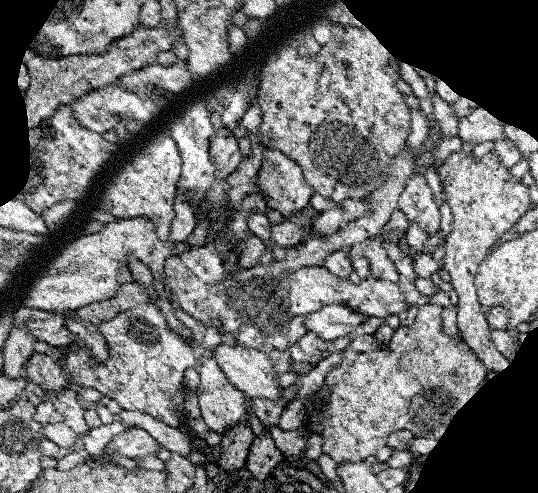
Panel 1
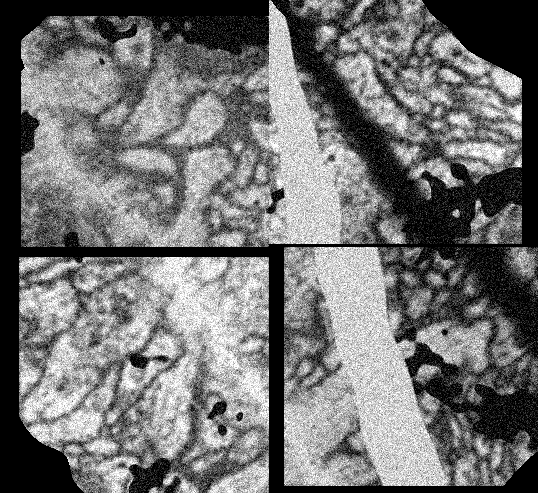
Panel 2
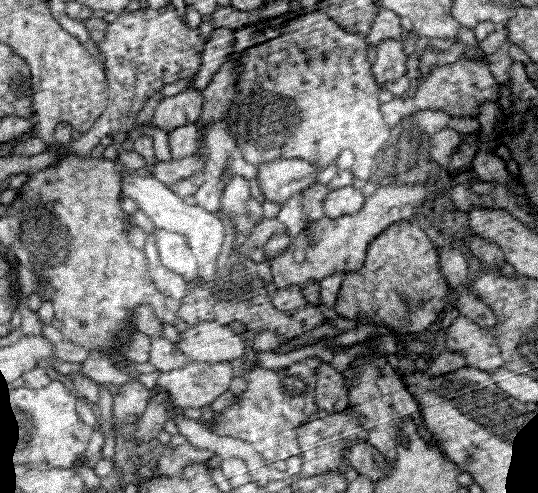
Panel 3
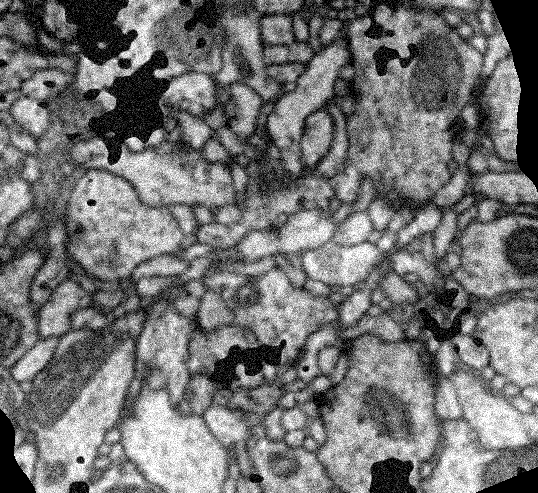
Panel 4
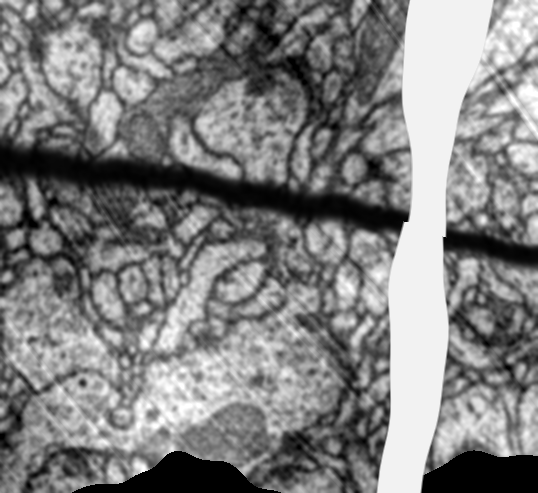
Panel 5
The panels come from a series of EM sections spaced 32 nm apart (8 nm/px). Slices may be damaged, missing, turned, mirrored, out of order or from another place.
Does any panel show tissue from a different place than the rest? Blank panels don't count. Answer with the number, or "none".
2

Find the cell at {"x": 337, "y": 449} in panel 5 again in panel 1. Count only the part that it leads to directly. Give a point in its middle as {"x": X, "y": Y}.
{"x": 389, "y": 479}

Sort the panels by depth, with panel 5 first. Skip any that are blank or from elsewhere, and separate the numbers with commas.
5, 4, 3, 1

